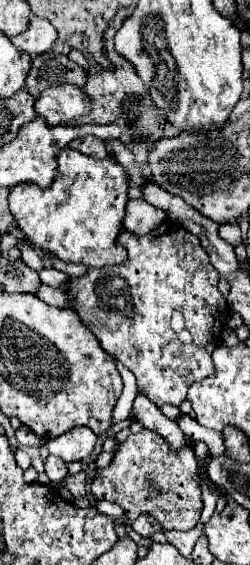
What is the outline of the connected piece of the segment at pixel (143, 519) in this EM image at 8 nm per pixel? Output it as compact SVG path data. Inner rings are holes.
M143 514L143 516L139 516L139 518L133 522L133 530L135 530L137 534L141 534L143 538L151 538L153 532L159 532L159 530L163 530L163 528L159 526L159 522L155 522L155 518L151 518L149 514Z

